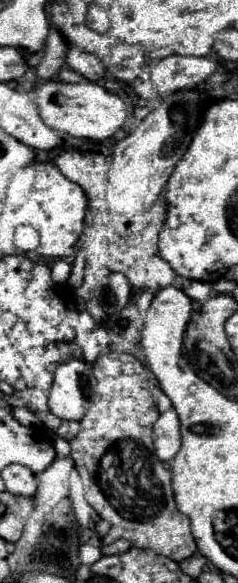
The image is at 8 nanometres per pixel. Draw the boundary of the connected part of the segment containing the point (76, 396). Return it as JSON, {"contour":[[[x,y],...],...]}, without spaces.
{"contour":[[[80,359],[64,361],[54,373],[54,385],[48,391],[48,409],[52,415],[64,421],[82,421],[90,409],[90,401],[94,397],[94,375],[92,367]]]}

